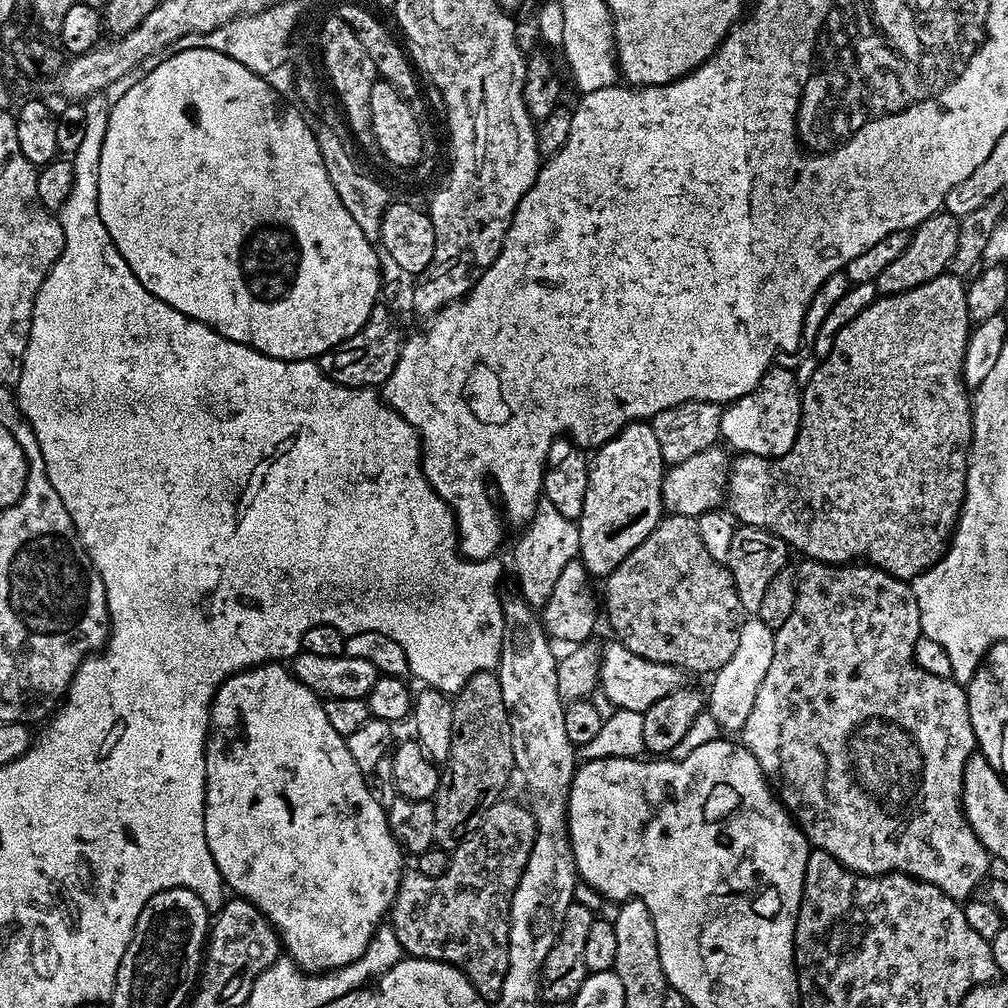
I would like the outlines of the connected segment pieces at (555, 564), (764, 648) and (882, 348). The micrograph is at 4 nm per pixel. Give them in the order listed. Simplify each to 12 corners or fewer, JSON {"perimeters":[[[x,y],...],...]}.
{"perimeters":[[[541,497],[514,548],[517,591],[538,604],[579,557],[580,529]],[[759,618],[740,625],[730,662],[711,677],[706,708],[743,729],[770,670],[776,633]],[[968,290],[880,296],[726,500],[812,562],[948,551]]]}

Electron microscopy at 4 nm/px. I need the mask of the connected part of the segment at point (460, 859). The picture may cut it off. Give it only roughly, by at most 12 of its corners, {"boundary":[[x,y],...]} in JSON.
{"boundary":[[501,798],[441,876],[400,877],[390,927],[495,1002],[536,837]]}

